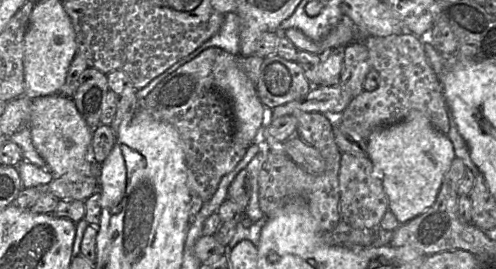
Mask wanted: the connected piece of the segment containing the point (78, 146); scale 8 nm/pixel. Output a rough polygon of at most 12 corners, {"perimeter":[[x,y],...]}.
{"perimeter":[[71,98],[32,99],[33,146],[53,178],[92,175],[93,133]]}

